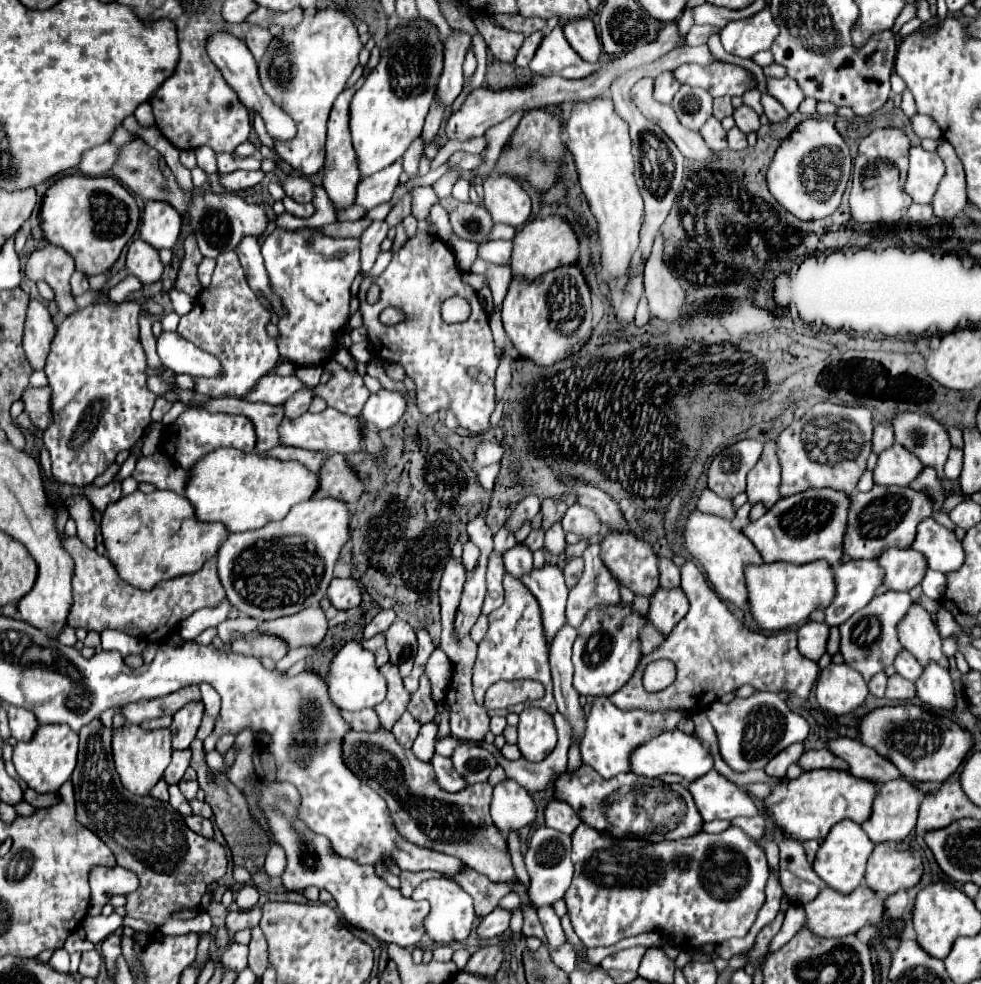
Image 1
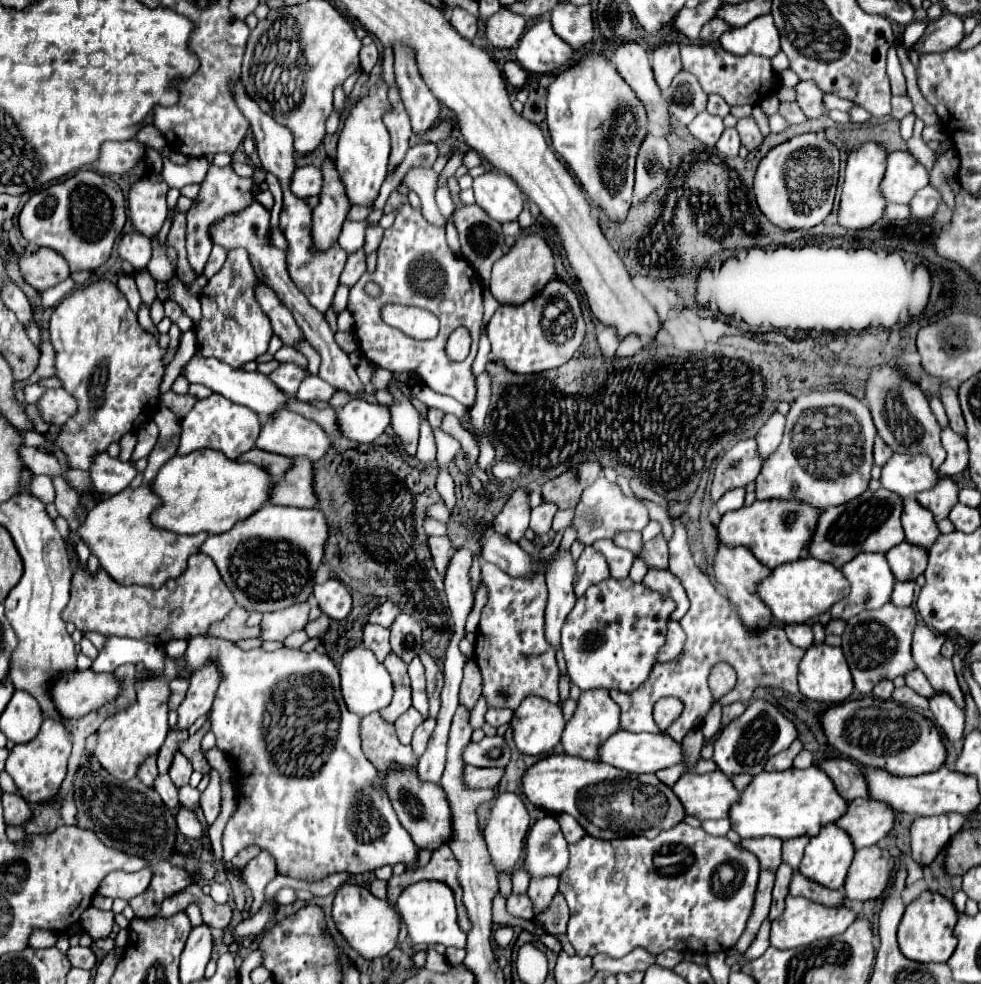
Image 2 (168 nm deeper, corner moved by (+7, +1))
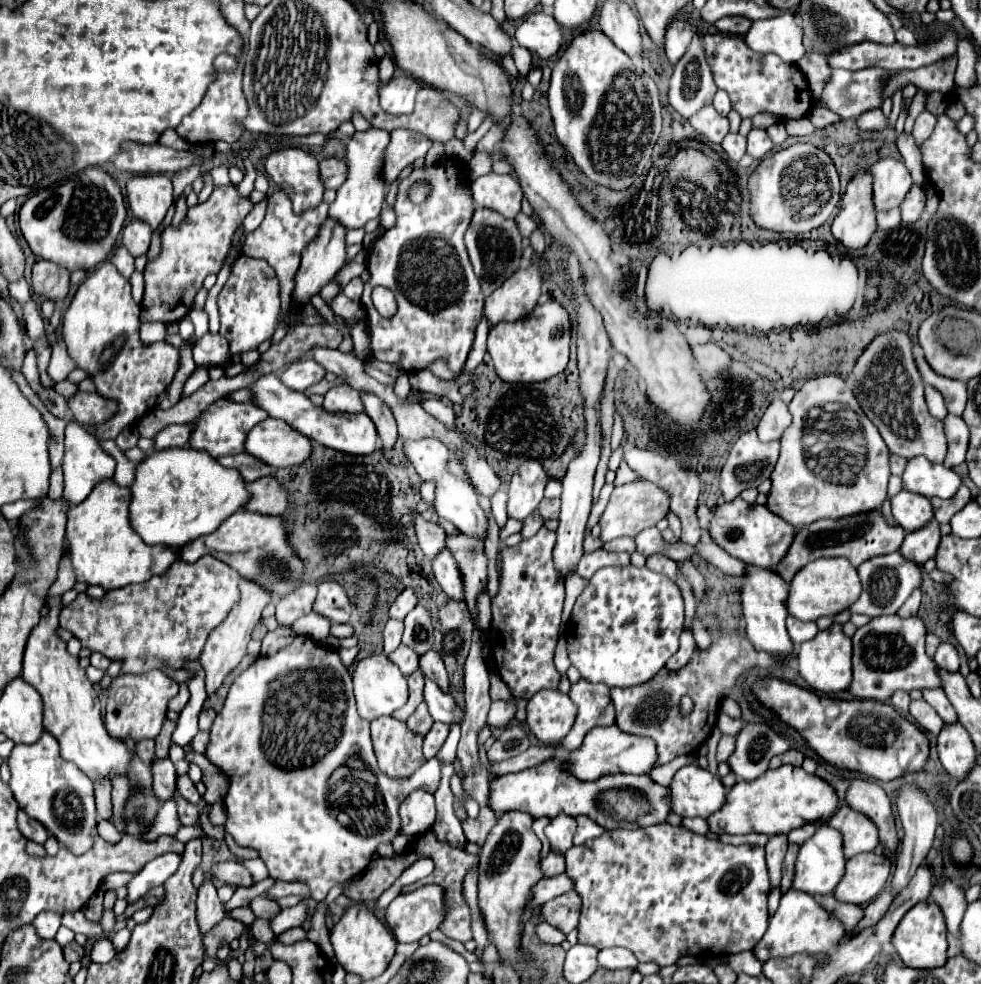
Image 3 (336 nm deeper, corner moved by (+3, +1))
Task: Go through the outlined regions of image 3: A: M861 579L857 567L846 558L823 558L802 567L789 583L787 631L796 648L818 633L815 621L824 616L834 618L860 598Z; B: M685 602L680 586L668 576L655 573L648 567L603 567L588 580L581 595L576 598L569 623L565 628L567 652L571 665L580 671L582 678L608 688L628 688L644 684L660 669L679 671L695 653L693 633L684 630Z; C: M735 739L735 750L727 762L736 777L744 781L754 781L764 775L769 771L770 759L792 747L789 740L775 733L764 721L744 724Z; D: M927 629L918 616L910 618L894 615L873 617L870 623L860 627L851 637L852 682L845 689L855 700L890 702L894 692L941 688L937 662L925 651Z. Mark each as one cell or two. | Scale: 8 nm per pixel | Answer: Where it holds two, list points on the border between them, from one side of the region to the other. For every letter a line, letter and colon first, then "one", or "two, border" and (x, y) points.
A: two, border (789, 615), (792, 614), (801, 620), (812, 620), (814, 622)
B: two, border (683, 629), (678, 638), (678, 647), (666, 661), (665, 667)
C: one
D: one

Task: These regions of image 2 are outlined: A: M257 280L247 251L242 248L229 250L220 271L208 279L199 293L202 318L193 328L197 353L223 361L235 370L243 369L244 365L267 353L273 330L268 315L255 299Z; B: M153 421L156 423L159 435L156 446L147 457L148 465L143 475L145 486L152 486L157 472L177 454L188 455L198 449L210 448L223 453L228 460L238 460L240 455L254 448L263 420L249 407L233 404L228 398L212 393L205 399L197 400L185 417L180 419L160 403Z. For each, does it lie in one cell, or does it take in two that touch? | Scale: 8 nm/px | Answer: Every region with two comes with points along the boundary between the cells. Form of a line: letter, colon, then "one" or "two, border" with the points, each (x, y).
A: one
B: two, border (180, 419), (178, 421), (180, 434), (177, 453)

